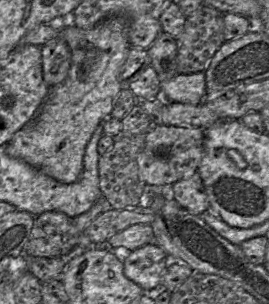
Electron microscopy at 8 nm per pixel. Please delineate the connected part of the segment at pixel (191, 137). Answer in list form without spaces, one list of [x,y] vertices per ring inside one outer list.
[[[155,125],[145,133],[143,150],[137,157],[141,179],[147,187],[172,185],[198,172],[203,155],[205,130],[195,126]]]

